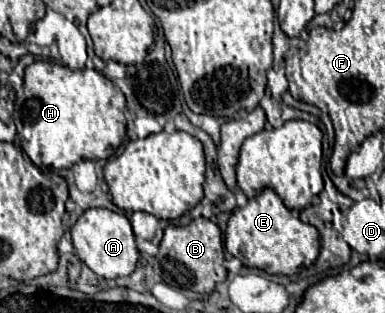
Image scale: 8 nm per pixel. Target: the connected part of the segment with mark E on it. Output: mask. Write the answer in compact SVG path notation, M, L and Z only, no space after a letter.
M266 188L256 198L248 200L246 206L232 210L228 228L224 234L226 250L248 268L258 268L268 274L296 274L302 266L312 266L320 254L318 230L304 224L300 218L282 204L274 190Z

